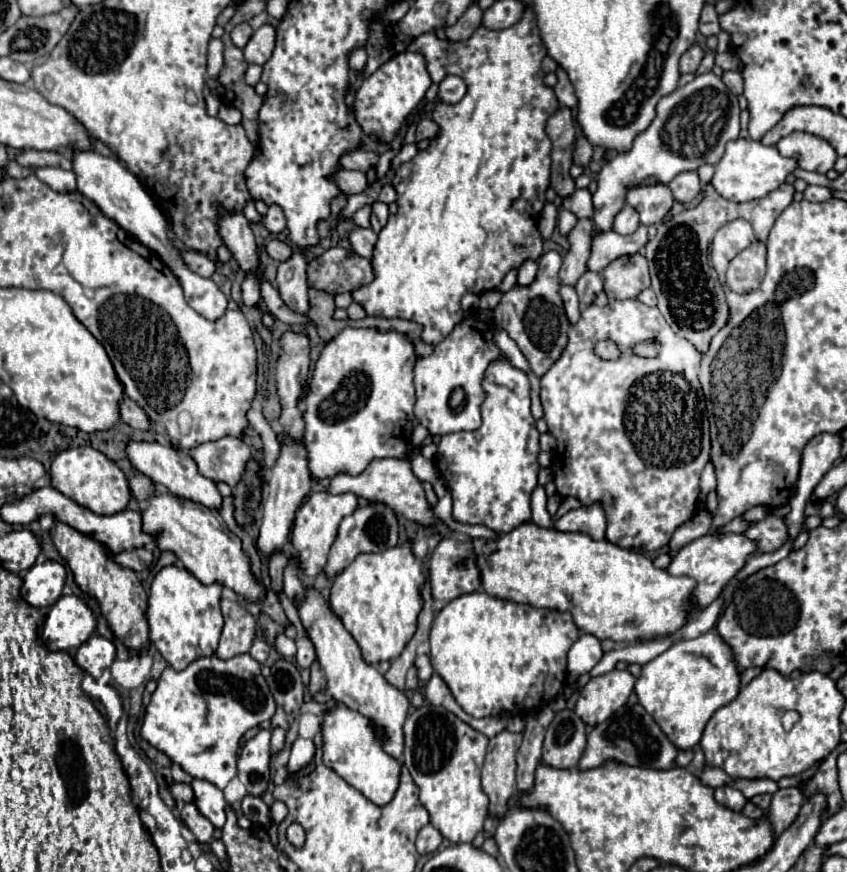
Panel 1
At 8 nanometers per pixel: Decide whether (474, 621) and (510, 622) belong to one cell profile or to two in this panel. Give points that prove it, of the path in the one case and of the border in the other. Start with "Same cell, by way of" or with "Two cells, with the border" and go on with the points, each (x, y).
Same cell, by way of (502, 631)

